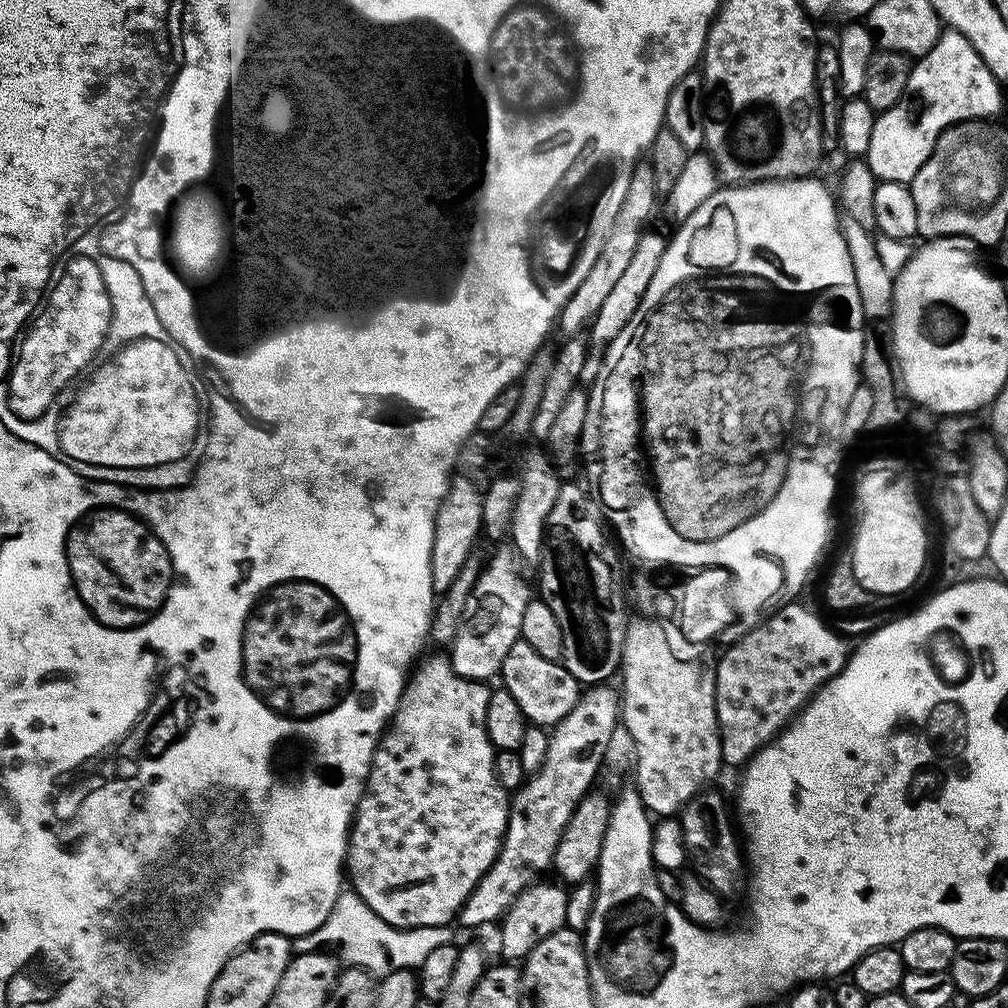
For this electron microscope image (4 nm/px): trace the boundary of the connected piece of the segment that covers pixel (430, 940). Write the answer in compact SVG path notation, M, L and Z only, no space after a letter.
M344 890L334 902L326 922L322 922L322 926L318 926L318 930L314 930L308 936L295 937L294 948L297 953L337 948L337 950L332 950L338 953L339 959L345 965L353 968L365 968L367 972L373 974L387 974L393 969L419 969L421 962L437 946L453 943L452 930L448 926L442 928L395 928L382 918L378 918L378 914L374 914L374 910L370 910L370 906L366 906L366 902L362 902L362 898L357 892Z

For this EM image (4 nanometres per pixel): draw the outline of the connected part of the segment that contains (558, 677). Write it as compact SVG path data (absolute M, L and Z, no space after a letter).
M516 640L510 646L510 654L502 662L498 673L502 686L510 690L514 702L522 708L524 719L532 726L555 726L574 710L578 699L578 685L574 674L566 670L560 660L542 658L542 654L528 645L524 640Z

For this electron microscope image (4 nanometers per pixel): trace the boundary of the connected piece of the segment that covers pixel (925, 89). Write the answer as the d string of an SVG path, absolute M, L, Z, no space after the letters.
M953 30L941 31L936 37L934 46L926 55L913 63L912 73L906 82L906 90L902 98L893 108L879 113L874 122L874 130L870 134L870 146L866 153L866 163L877 181L898 182L908 184L922 170L926 158L936 145L936 139L950 127L962 120L982 120L996 118L1000 112L1000 88L997 78L990 72L979 56L978 51L962 33Z

